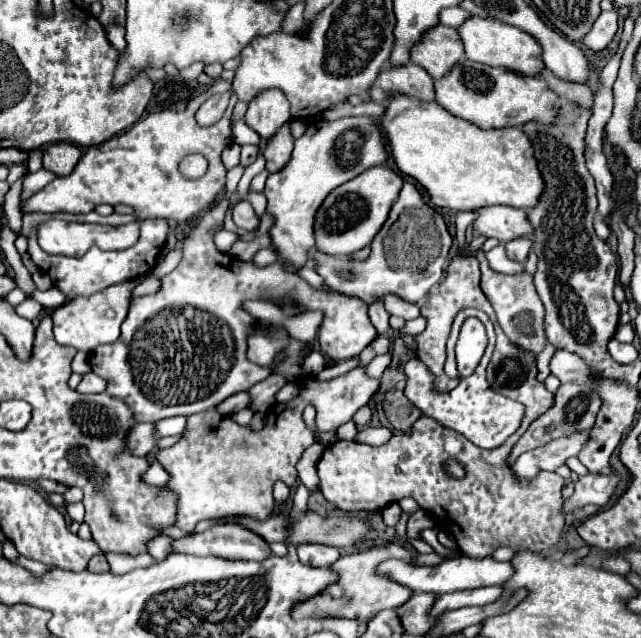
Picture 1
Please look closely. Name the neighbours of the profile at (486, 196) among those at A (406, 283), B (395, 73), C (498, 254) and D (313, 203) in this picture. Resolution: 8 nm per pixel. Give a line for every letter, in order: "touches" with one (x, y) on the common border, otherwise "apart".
A: touches (415, 181)
B: touches (410, 97)
C: apart
D: touches (384, 136)

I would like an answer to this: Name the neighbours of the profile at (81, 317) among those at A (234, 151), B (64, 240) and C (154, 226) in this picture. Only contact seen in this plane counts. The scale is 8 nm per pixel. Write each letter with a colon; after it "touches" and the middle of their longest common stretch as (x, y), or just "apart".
A: apart
B: apart
C: touches (105, 288)

